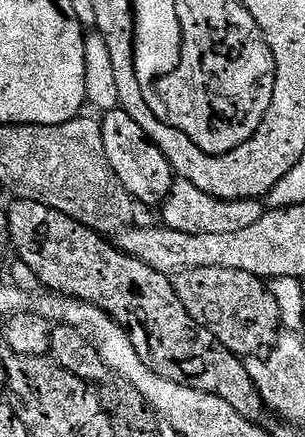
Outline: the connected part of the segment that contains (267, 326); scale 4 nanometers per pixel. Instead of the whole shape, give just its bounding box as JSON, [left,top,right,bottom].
[172,267,284,358]

